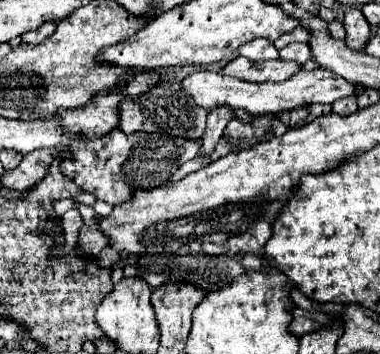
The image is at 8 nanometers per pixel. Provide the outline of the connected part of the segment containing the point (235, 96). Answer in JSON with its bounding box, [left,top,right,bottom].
[182,69,356,117]

